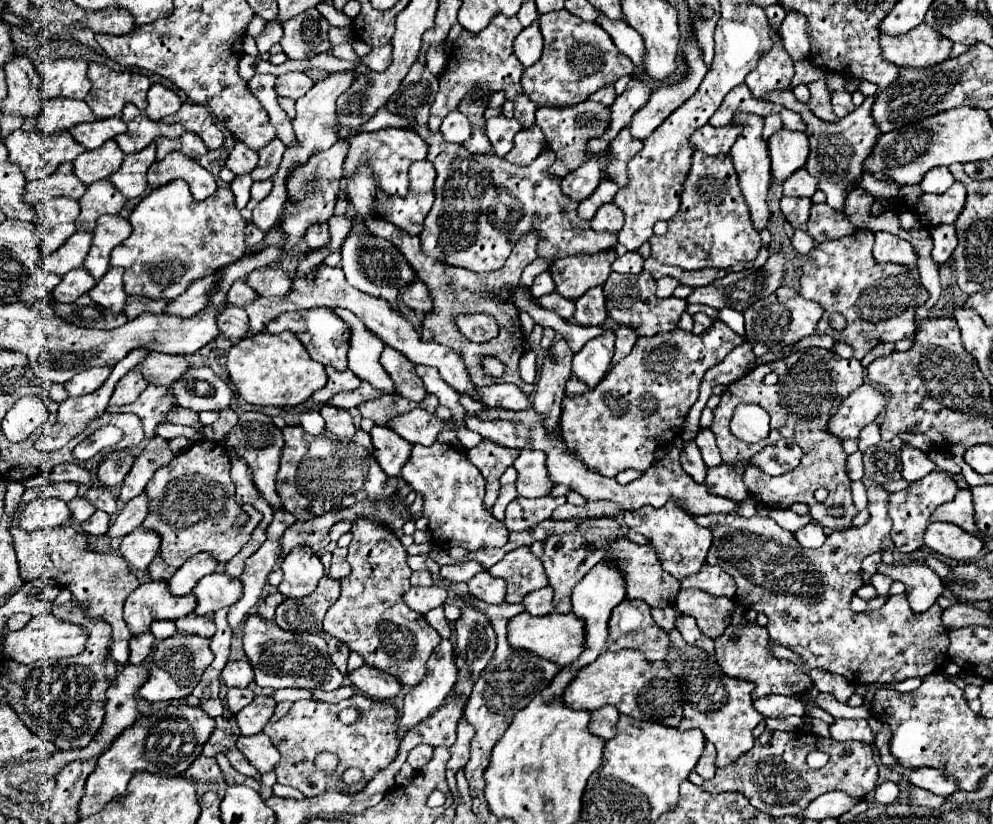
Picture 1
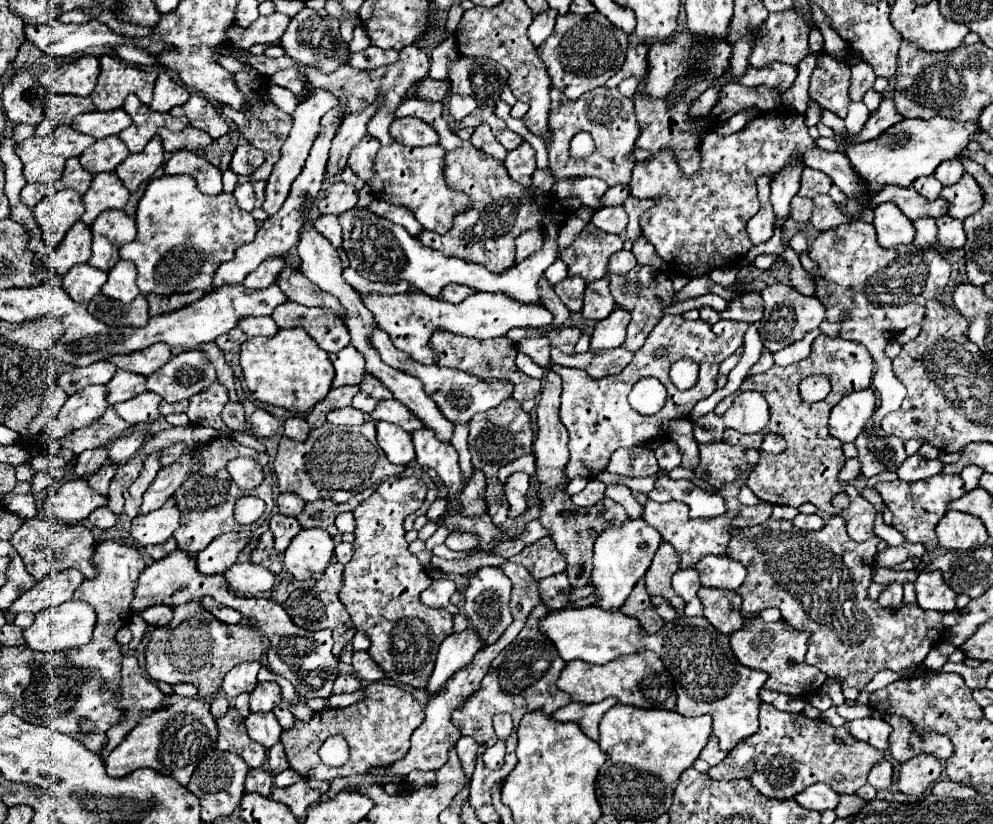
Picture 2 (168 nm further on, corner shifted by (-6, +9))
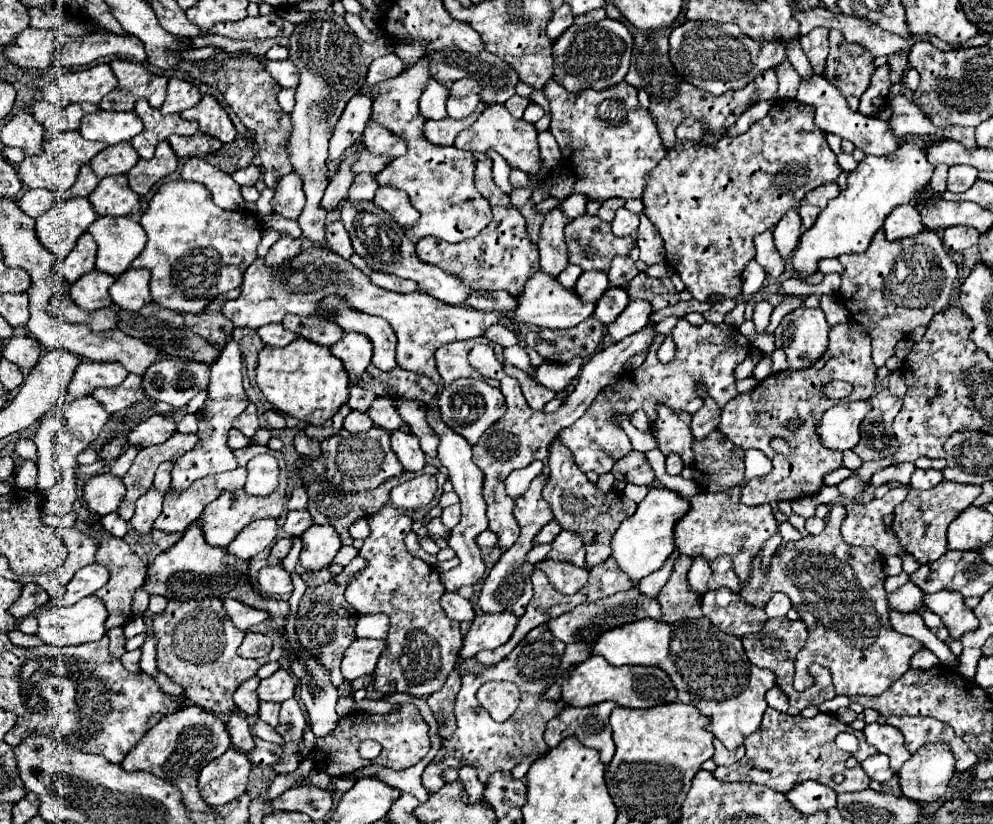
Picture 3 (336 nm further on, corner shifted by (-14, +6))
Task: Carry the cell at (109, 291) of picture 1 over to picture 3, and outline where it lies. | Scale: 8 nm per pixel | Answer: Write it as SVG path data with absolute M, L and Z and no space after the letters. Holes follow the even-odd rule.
M128 269L110 287L110 297L122 309L140 311L146 303L152 301L148 281L150 281L148 269Z

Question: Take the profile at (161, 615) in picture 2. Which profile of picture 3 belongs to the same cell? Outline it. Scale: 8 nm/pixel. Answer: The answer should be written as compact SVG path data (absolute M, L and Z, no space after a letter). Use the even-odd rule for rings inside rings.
M150 597L150 605L148 605L148 617L154 617L154 615L162 615L164 613L164 609L166 609L166 605L168 605L168 601L164 599L164 597Z

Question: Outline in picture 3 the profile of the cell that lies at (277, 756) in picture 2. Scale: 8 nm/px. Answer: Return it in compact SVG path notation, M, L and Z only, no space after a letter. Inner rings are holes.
M296 699L284 701L280 709L280 723L276 727L276 733L286 741L298 741L302 737L304 727L306 727L306 721L298 701Z

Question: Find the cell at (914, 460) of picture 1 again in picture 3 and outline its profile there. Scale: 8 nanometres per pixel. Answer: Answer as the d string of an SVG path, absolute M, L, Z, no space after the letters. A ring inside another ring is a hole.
M916 469L912 473L912 479L910 479L910 487L912 489L932 489L934 485L938 485L942 481L942 471L936 471L936 469Z

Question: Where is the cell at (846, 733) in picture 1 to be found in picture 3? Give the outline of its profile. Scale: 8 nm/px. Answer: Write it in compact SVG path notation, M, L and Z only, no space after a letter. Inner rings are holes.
M870 723L864 727L866 741L874 745L880 753L890 757L890 767L892 771L900 771L902 763L910 757L910 753L904 747L904 737L900 735L900 729L892 725L882 725L882 723Z

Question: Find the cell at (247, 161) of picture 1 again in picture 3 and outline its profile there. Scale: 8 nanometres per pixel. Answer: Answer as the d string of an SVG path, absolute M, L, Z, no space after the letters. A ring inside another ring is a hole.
M252 165L252 167L244 167L244 169L236 171L232 177L234 177L234 181L236 181L238 185L254 185L254 183L260 179L260 175L262 175L260 167Z

